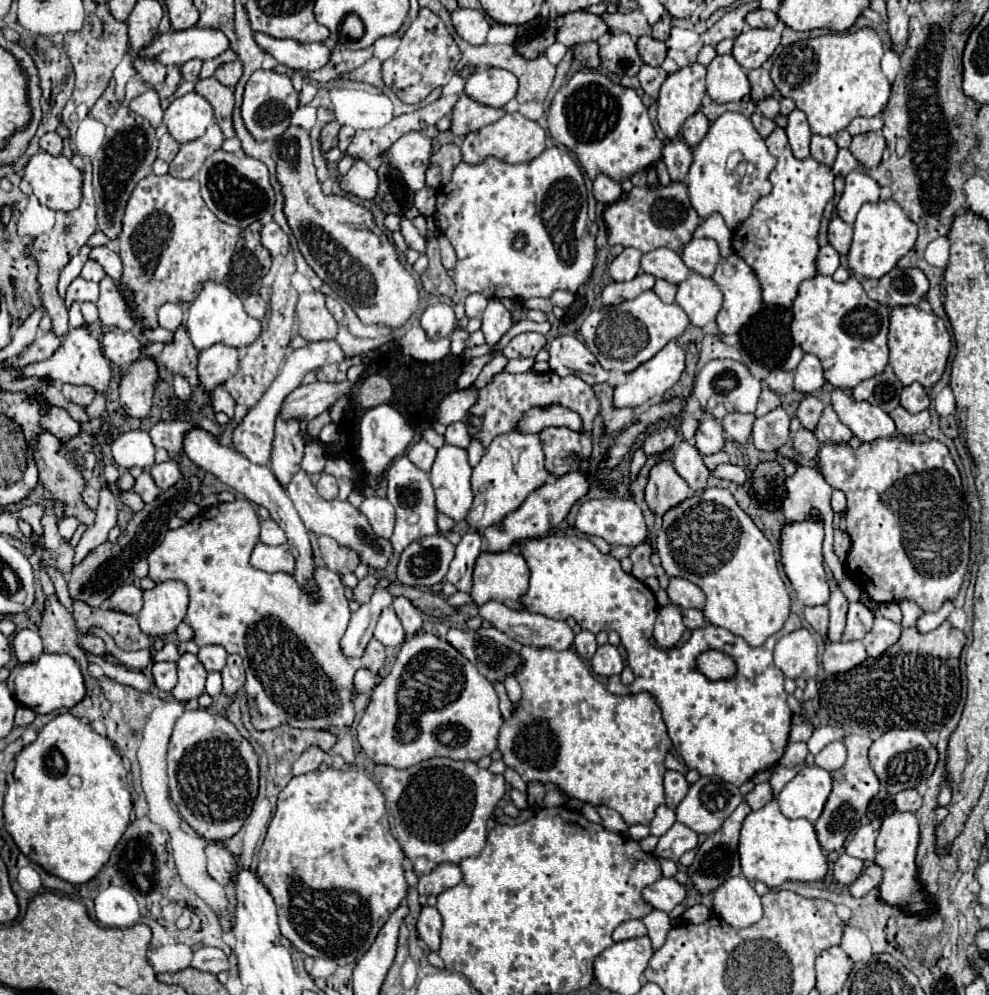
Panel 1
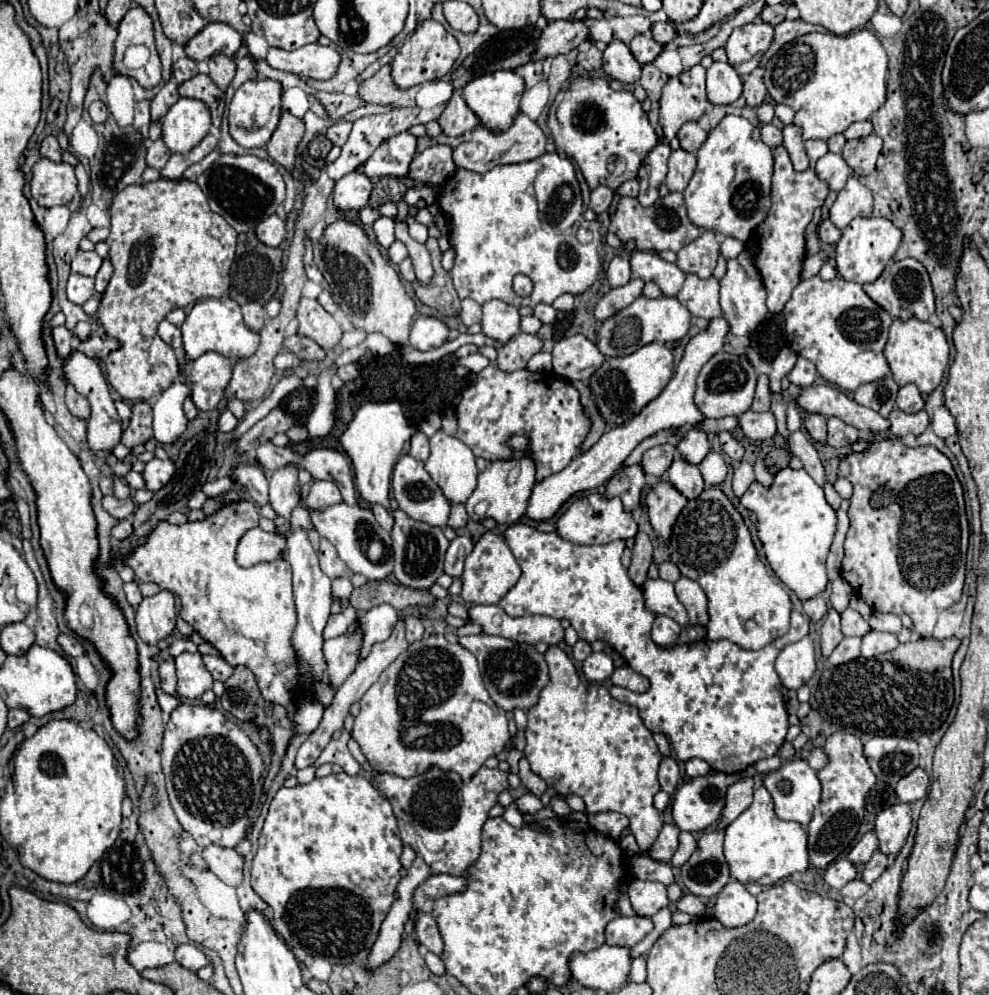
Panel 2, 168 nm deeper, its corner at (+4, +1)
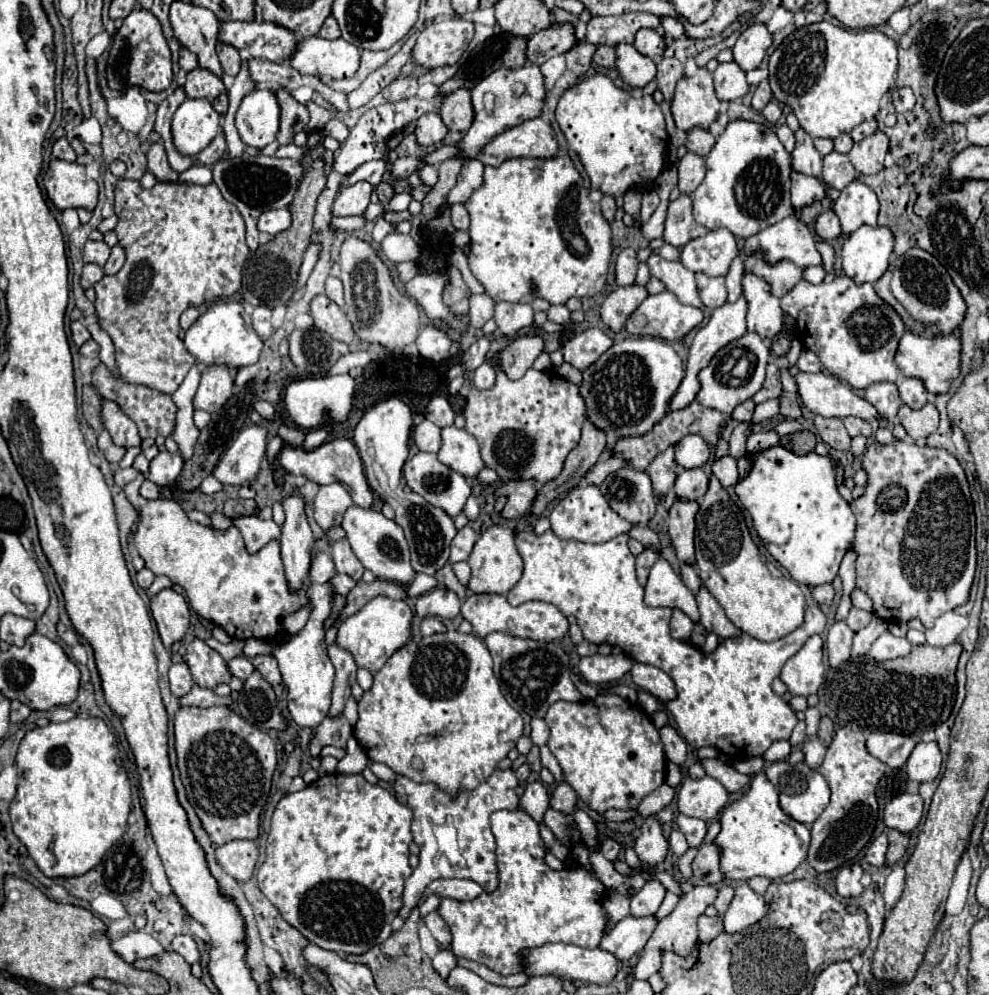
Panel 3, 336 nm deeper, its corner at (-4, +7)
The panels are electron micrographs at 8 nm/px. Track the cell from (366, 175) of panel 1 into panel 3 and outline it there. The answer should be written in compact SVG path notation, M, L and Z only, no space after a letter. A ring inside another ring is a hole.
M357 181L355 185L345 187L339 195L337 201L333 203L333 215L361 215L365 213L369 205L373 187L367 181Z

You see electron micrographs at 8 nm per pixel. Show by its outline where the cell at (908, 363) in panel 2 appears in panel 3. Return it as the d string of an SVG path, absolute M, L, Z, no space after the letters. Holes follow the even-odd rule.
M907 329L899 341L895 363L905 377L921 379L929 393L939 395L939 393L947 393L953 379L957 379L957 375L959 375L959 351L961 351L961 343L959 343L959 337L953 333L937 335L937 337L929 339L923 335L915 335Z

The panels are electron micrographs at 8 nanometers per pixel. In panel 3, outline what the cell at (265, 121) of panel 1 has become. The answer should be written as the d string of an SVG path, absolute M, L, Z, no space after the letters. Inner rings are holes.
M253 89L247 93L235 115L235 127L243 143L263 149L279 131L279 101L271 89Z

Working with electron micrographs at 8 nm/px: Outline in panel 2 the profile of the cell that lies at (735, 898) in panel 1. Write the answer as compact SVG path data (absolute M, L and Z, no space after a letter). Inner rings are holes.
M731 879L715 901L715 917L727 927L743 927L747 925L757 913L757 899L745 889L743 883Z

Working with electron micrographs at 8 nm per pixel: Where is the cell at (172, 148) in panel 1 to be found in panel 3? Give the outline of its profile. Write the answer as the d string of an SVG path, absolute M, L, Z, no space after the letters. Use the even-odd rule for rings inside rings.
M161 141L153 143L151 149L147 151L147 169L159 181L177 181L177 177L179 177L179 173L173 171L167 161L167 153L165 153L165 147L161 145Z

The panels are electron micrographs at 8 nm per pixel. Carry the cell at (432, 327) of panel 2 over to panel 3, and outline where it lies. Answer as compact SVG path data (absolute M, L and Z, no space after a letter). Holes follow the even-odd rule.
M427 325L425 329L421 329L419 337L417 337L417 349L423 357L433 359L433 361L443 361L449 357L449 347L451 347L451 339L445 331L441 331L439 327Z

